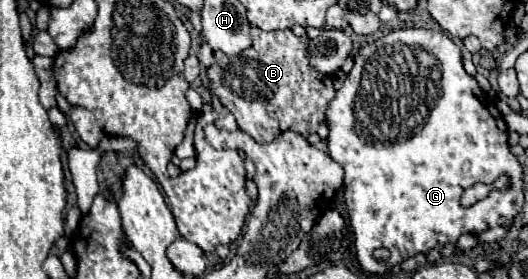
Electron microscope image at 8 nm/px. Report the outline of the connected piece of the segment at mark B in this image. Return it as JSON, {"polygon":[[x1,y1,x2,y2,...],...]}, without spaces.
{"polygon":[[251,25,251,47,247,51,235,57,227,57,225,53,215,51,215,63,207,69,209,89,235,115,237,125,259,143,271,143,285,129,295,129,307,137,315,133,317,127,325,121,327,107,335,99,333,77,315,73,315,69,311,69,307,61,307,41,307,37,293,35,291,29,265,33,259,27]]}

